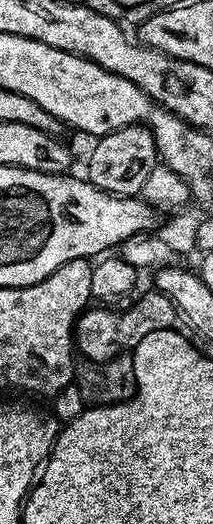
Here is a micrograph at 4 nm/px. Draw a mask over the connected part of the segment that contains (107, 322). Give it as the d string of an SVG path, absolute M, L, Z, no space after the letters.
M150 289L143 294L127 311L113 311L111 309L85 310L77 318L74 326L74 344L78 354L92 364L108 364L112 362L119 349L132 349L147 334L153 331L180 328L182 319L168 296L156 289Z

